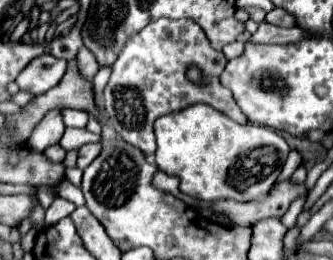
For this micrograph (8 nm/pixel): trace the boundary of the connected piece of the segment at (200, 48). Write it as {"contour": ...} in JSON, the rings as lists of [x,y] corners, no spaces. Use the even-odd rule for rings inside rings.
{"contour":[[[159,18],[157,22],[151,22],[127,42],[113,64],[111,78],[105,86],[105,110],[109,126],[113,126],[121,140],[129,142],[145,156],[151,156],[157,150],[153,122],[159,116],[179,112],[191,104],[209,104],[231,120],[245,124],[245,114],[235,104],[231,92],[219,82],[219,74],[223,72],[225,64],[227,58],[223,52],[211,48],[205,32],[193,20]],[[189,66],[197,66],[205,72],[205,78],[201,78],[199,84],[187,78]]]}

